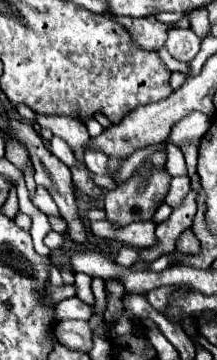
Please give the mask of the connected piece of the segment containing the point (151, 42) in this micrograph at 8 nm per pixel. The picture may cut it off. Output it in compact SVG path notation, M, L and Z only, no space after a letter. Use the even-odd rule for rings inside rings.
M136 19L136 25L132 25L128 29L132 41L144 49L144 51L158 51L164 41L166 41L166 33L168 29L162 23L156 21L148 21L148 19ZM138 27L138 31L136 31Z

